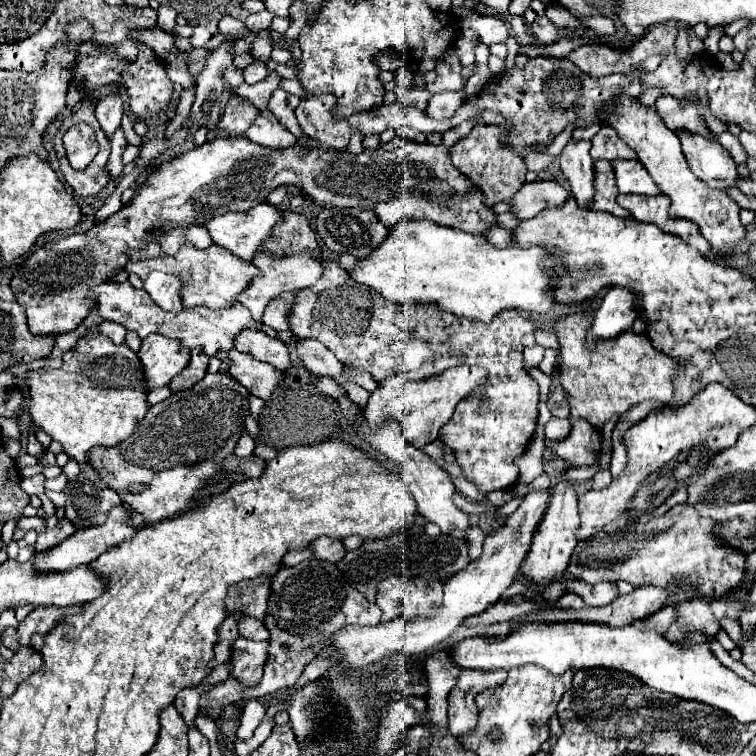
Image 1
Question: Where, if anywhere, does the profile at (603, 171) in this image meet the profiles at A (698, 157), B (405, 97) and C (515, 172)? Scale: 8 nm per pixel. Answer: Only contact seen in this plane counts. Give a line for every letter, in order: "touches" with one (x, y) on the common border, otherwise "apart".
A: apart
B: apart
C: apart

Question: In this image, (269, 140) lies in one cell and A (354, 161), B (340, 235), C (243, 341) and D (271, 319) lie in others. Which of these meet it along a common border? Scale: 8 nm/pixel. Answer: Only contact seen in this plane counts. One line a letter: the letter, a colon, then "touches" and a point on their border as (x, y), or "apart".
A: touches (266, 145)
B: apart
C: apart
D: apart

